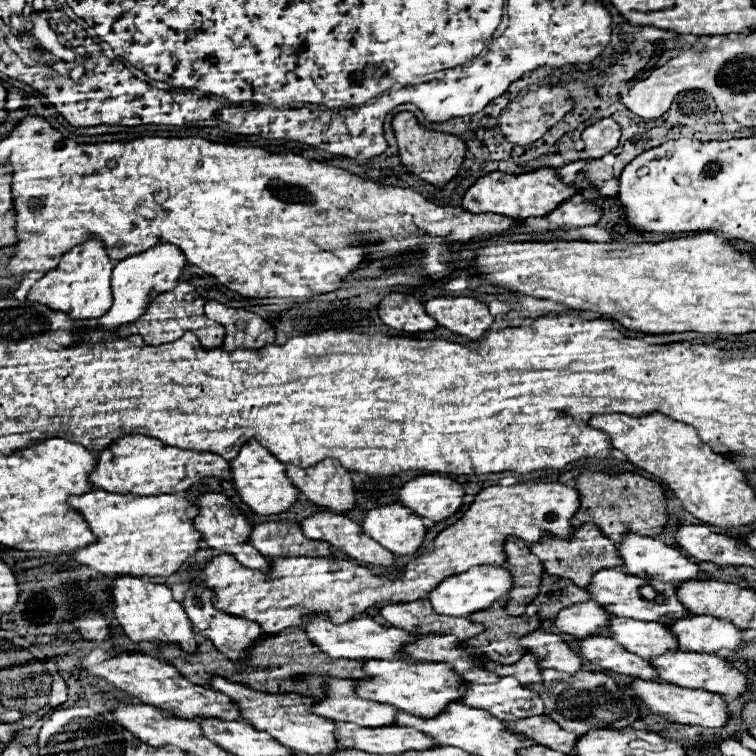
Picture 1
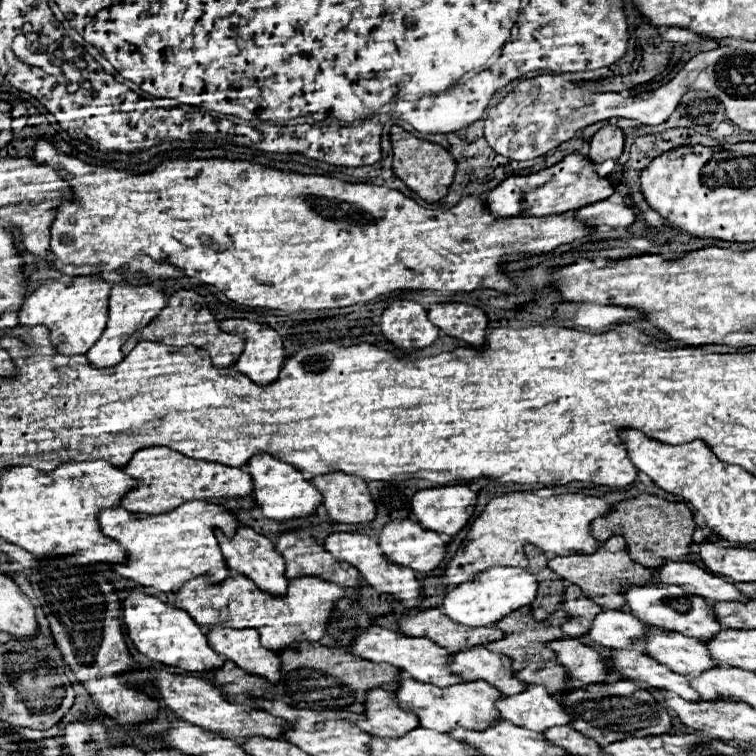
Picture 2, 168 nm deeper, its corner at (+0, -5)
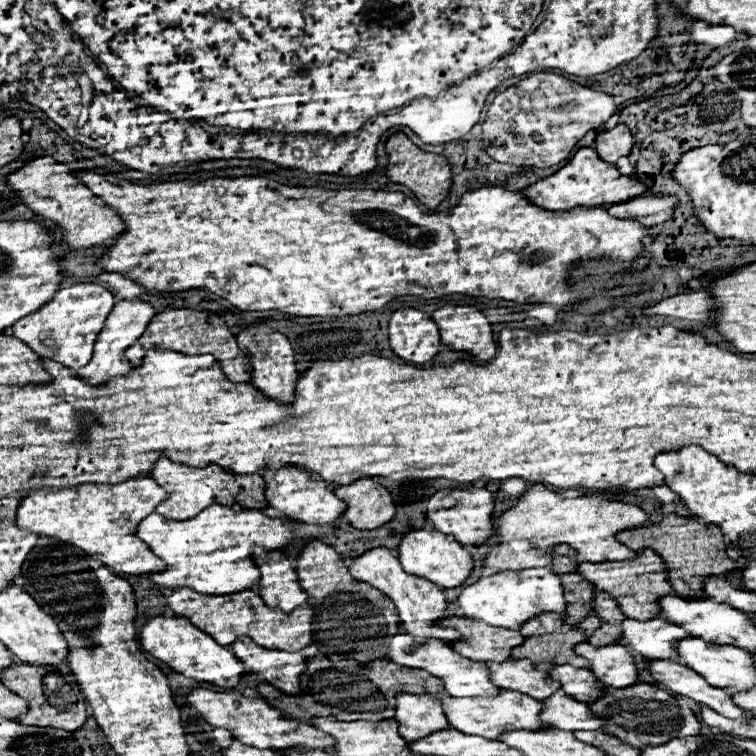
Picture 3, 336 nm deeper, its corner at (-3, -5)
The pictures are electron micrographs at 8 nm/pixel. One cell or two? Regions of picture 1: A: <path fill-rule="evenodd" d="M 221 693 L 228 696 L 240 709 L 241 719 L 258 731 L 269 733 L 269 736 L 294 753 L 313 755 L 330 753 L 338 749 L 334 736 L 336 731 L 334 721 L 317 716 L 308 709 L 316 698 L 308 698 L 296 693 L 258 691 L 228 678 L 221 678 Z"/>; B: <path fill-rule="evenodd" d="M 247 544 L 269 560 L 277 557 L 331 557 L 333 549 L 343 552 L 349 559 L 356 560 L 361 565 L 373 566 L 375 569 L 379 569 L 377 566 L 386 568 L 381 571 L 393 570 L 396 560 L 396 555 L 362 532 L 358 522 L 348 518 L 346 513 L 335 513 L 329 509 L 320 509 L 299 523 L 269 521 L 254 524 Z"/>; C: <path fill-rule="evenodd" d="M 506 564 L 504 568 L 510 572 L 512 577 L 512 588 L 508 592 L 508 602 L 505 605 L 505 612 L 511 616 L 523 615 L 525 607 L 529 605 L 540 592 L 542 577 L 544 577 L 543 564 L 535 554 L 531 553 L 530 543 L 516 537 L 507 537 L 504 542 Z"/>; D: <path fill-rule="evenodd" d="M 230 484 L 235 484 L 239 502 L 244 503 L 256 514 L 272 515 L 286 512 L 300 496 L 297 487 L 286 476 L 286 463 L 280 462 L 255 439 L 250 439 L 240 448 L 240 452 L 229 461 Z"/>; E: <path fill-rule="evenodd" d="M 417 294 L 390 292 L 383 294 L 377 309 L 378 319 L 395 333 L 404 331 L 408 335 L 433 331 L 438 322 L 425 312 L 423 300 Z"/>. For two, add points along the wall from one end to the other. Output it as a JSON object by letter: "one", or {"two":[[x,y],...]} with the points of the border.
{"A":"one","B":{"two":[[299,523],[300,530],[307,537],[324,540],[333,548]]},"C":"one","D":"one","E":"one"}

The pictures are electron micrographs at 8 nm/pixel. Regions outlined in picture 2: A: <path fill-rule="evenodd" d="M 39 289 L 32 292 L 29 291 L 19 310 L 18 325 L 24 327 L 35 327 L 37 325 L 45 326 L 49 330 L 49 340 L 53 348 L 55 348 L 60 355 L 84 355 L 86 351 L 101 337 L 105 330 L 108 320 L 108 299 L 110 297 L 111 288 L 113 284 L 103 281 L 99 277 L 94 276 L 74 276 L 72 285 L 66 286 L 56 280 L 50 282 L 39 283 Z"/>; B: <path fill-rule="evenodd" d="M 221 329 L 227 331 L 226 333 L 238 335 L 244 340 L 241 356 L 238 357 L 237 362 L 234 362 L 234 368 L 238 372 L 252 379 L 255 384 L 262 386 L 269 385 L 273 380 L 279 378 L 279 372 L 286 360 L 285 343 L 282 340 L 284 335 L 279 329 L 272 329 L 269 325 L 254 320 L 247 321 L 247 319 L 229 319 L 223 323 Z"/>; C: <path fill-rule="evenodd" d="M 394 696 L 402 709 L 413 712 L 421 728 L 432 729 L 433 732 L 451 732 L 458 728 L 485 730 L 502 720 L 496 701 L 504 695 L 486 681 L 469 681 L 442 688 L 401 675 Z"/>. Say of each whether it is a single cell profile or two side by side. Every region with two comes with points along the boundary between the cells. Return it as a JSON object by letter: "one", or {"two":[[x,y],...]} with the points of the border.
{"A":"one","B":"one","C":"one"}

